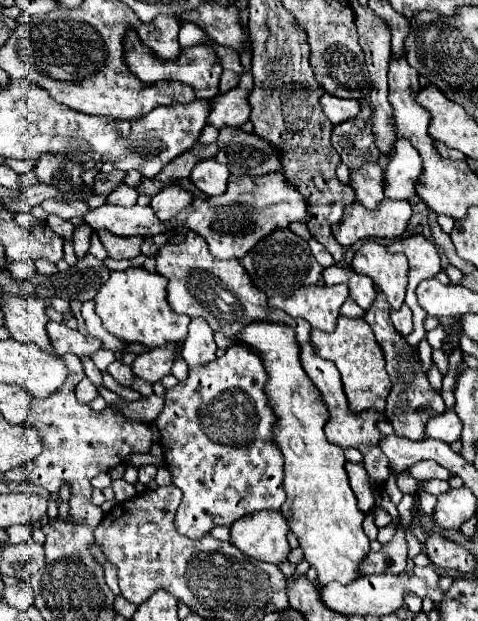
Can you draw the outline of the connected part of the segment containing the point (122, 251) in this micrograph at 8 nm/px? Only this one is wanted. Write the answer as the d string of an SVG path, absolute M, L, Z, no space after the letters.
M99 229L95 233L97 233L99 241L103 243L103 247L107 249L111 259L133 259L133 257L141 255L139 247L143 243L143 237L119 237L105 229Z

